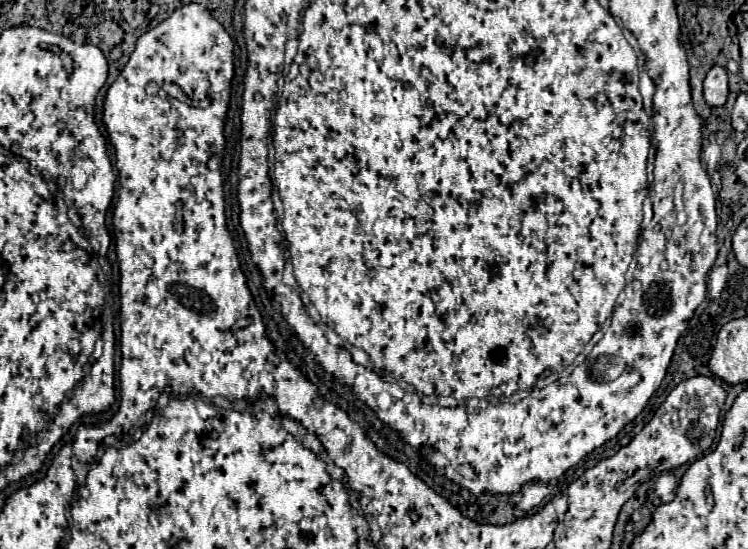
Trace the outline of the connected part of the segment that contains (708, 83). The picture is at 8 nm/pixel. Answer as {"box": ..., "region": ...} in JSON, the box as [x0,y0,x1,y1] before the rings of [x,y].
{"box":[703,66,729,106],"region":[[[713,66],[703,82],[703,94],[705,102],[709,106],[723,106],[729,96],[729,80],[727,70],[723,66]]]}

